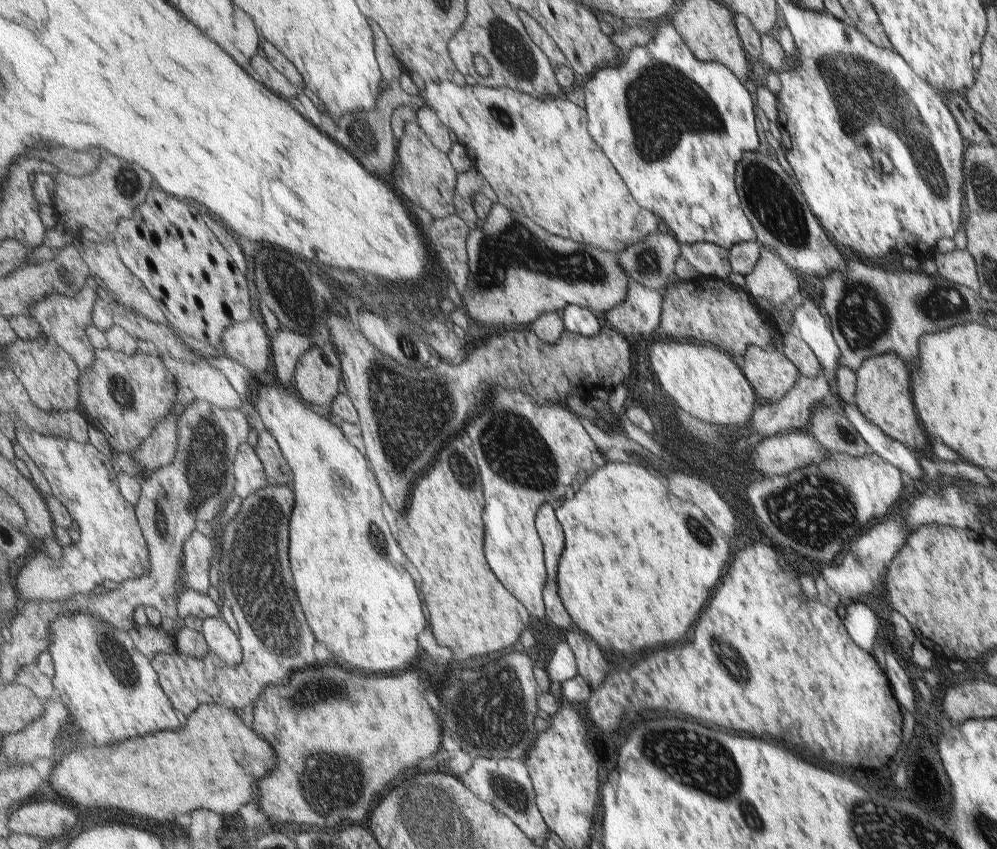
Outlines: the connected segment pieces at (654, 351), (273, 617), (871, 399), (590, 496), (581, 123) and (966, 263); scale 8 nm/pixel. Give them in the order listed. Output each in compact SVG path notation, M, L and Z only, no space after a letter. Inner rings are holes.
M651 339L649 364L665 394L693 418L719 427L743 424L753 410L753 390L723 350L707 343Z
M269 484L244 498L240 511L220 533L219 558L216 562L220 585L216 587L216 591L219 600L231 606L238 624L244 659L237 666L231 666L210 650L205 657L199 658L185 654L178 648L172 653L157 653L151 659L155 670L159 671L163 688L170 695L171 702L188 717L201 705L213 703L241 712L247 706L255 705L269 685L286 685L294 672L307 670L307 666L315 666L315 662L319 662L319 656L315 654L319 642L315 642L313 630L307 624L290 561L290 522L295 503L296 494L292 485Z
M883 353L880 356L870 357L863 361L854 373L856 391L853 400L863 416L866 416L867 420L887 436L898 440L912 451L917 448L917 451L923 452L927 440L923 436L923 430L913 410L911 392L909 392L909 374L905 370L905 364L901 362L901 357L895 353Z
M607 461L603 466L596 467L591 471L591 478L587 478L581 484L581 488L573 494L573 502L569 500L562 504L563 506L557 508L557 513L559 520L563 522L565 534L567 534L567 550L562 552L561 560L563 562L559 562L559 594L563 596L562 601L567 602L567 610L571 614L573 627L585 632L601 650L629 654L629 656L635 656L641 650L647 650L653 646L669 646L669 644L683 640L689 626L695 622L697 614L705 606L705 602L711 594L711 588L717 586L717 582L723 574L723 566L729 560L729 546L713 528L714 523L703 514L703 511L699 512L695 503L684 501L673 494L669 496L665 486L661 482L657 482L645 468L641 468L641 465L626 462Z
M426 80L425 90L419 90L418 96L425 103L425 107L428 107L439 115L439 118L447 125L447 128L455 134L458 142L467 147L469 156L474 161L474 166L493 188L499 202L504 204L509 210L516 213L523 213L529 218L532 218L536 223L539 222L539 226L543 227L548 233L573 239L575 242L583 243L584 245L591 245L600 251L617 254L625 249L626 246L641 242L643 238L647 237L649 232L655 232L657 230L657 218L649 210L643 210L643 208L637 206L637 202L633 202L629 190L625 188L625 184L619 178L619 174L613 170L611 162L605 158L605 154L599 150L599 146L589 138L585 110L579 108L579 106L575 106L575 104L571 104L564 97L540 99L509 87L494 89L493 87L486 87L479 84L464 87L453 81L435 82L431 80Z
M955 248L951 252L933 253L932 260L936 264L936 272L940 277L959 286L974 290L977 294L980 290L977 266L973 257L966 249Z

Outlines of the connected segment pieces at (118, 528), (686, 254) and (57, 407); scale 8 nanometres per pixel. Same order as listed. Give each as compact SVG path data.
M15 419L15 434L19 445L24 449L34 464L45 476L53 496L67 507L72 519L78 524L80 539L77 543L71 542L70 547L63 547L63 566L69 574L69 582L77 592L86 596L93 596L96 586L105 580L116 583L137 580L150 572L150 546L142 524L139 522L136 507L124 496L118 482L118 472L113 470L109 456L99 452L90 443L81 443L75 439L62 439L61 437L44 437L28 427L23 421Z
M698 242L695 245L681 245L680 256L695 268L699 276L726 280L727 275L732 271L728 261L728 251L713 243Z
M46 335L41 342L19 339L9 344L9 364L27 387L30 397L48 411L76 411L80 408L80 371L77 361L55 338Z

